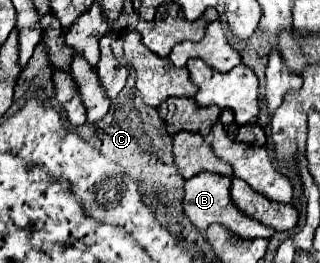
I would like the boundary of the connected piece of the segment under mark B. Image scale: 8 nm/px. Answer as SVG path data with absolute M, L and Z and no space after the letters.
M198 173L194 175L192 179L188 179L184 183L184 201L182 201L182 207L184 207L184 213L186 217L192 221L192 225L200 231L204 231L208 225L212 223L220 223L224 225L226 229L230 229L234 235L238 235L240 239L256 239L256 237L272 237L276 231L270 229L270 227L264 227L262 223L246 217L244 213L240 213L234 205L232 205L232 199L230 199L230 177L224 177L224 175L216 175L216 173Z

